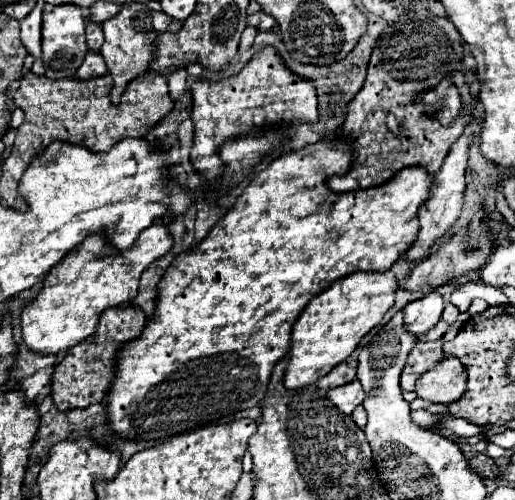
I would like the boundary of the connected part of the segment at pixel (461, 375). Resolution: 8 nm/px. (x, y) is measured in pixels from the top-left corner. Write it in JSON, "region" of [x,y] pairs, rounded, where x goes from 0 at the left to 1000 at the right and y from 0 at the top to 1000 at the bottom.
{"region":[[[860,714],[856,730],[810,758],[806,786],[837,806],[872,810],[899,794],[907,778],[907,742],[887,714]]]}

